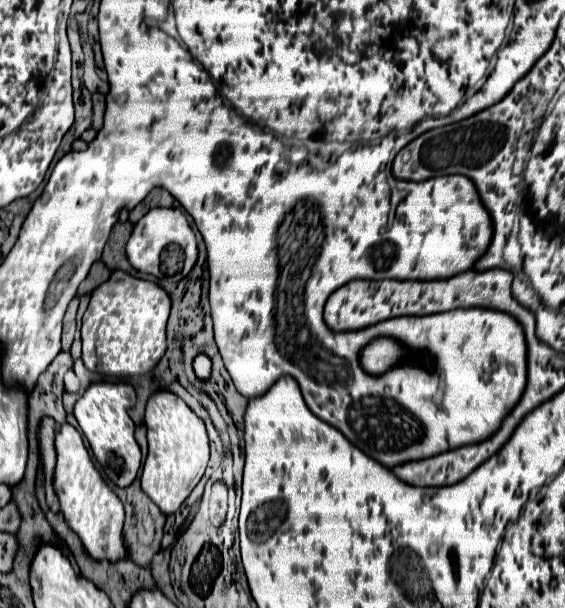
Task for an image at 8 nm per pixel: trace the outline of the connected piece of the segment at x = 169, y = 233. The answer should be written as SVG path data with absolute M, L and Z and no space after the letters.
M152 208L134 226L132 236L130 236L128 244L126 244L126 256L128 256L128 262L138 272L146 272L146 274L152 274L156 278L164 278L168 272L166 272L166 266L162 266L162 252L168 246L170 246L170 254L168 254L166 262L170 266L170 280L178 282L196 264L196 258L198 258L196 236L194 236L186 216L184 216L184 212L180 208Z

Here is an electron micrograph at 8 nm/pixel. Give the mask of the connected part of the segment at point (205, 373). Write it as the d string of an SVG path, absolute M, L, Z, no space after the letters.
M204 354L204 356L196 356L194 360L194 372L198 378L208 378L210 376L210 368L212 368L212 362L210 358Z

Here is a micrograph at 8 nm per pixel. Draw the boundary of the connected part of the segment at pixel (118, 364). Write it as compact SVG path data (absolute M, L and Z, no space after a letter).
M122 270L112 272L110 280L100 284L90 298L90 306L82 318L82 360L92 372L108 376L138 376L152 370L166 352L166 322L170 314L168 294L154 282L134 278Z

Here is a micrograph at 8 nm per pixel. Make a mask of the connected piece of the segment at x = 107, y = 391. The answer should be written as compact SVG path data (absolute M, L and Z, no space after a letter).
M98 382L90 384L74 406L74 416L92 448L94 458L100 462L108 480L112 480L120 488L126 488L134 482L142 462L140 446L134 438L134 422L128 416L128 408L134 406L134 402L136 402L136 392L132 386Z

